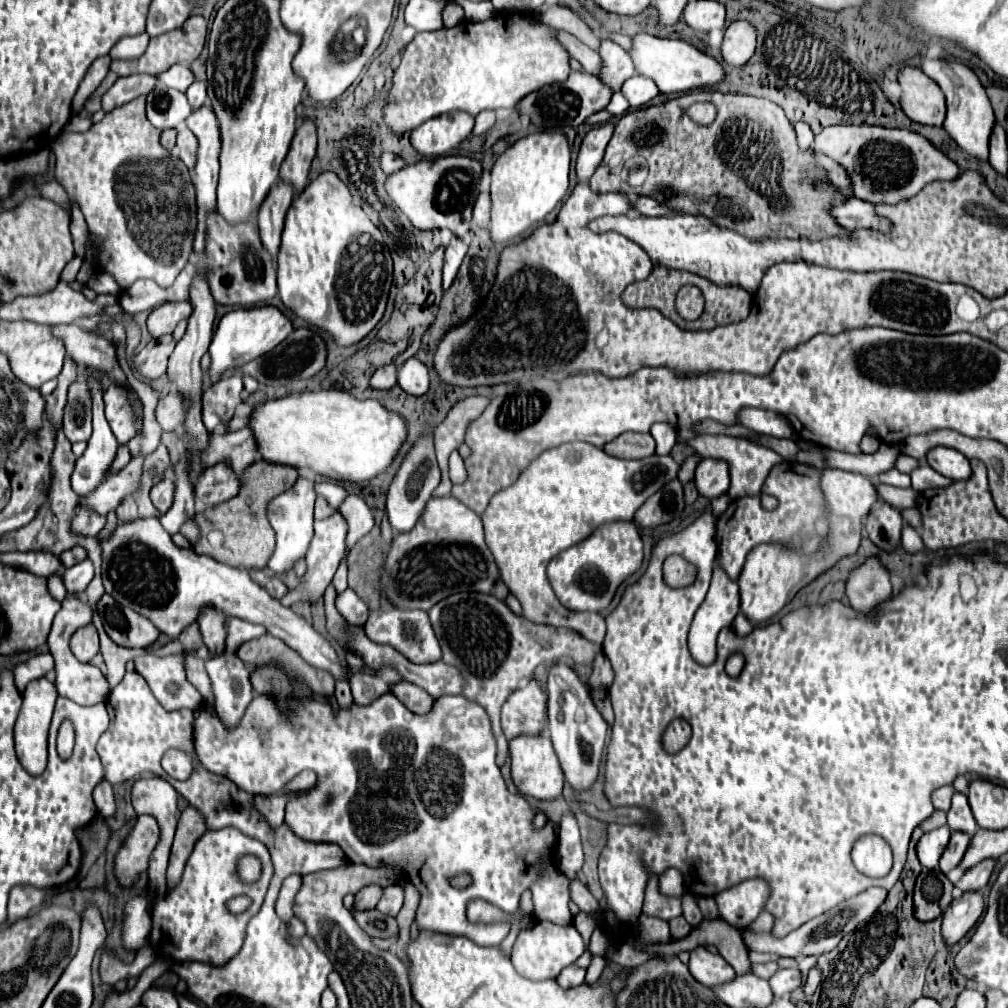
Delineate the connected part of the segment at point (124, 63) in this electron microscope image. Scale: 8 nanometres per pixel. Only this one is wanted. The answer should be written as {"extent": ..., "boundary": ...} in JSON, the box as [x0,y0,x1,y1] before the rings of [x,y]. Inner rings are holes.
{"extent":[111,16,207,76],"boundary":[[[191,16],[191,18],[187,18],[187,22],[181,28],[171,30],[167,34],[161,34],[157,38],[151,38],[149,46],[141,58],[113,60],[111,70],[119,76],[131,76],[131,74],[153,74],[153,76],[157,76],[157,74],[165,72],[167,68],[171,68],[173,64],[191,64],[201,54],[203,44],[205,44],[205,36],[207,36],[207,20],[203,16]]]}

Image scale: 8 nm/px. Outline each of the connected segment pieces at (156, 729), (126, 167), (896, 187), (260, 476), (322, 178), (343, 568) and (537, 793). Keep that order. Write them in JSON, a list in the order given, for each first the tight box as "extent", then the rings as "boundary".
[{"extent":[97,672,193,784],"boundary":[[[127,672],[125,678],[111,690],[107,710],[111,716],[111,726],[97,744],[97,754],[105,766],[105,780],[111,784],[121,784],[141,774],[167,778],[167,772],[161,768],[161,756],[169,750],[169,744],[179,746],[179,742],[185,742],[185,738],[191,736],[193,710],[185,708],[179,712],[167,712],[155,700],[145,678],[138,672]]]},{"extent":[53,98,195,288],"boundary":[[[137,98],[125,106],[119,106],[115,110],[111,110],[109,114],[105,114],[105,118],[97,124],[93,124],[87,132],[83,134],[73,134],[73,132],[61,132],[55,142],[53,142],[53,152],[57,156],[57,166],[55,166],[55,180],[65,188],[67,196],[69,196],[69,202],[72,206],[74,203],[80,208],[87,220],[87,226],[89,226],[89,234],[97,240],[97,244],[101,244],[101,252],[99,252],[99,266],[111,274],[115,278],[115,282],[123,288],[131,286],[137,278],[151,278],[155,280],[161,288],[169,288],[177,274],[183,270],[183,266],[187,264],[189,256],[191,256],[191,240],[193,240],[193,232],[195,232],[195,188],[193,188],[193,182],[191,182],[191,176],[189,176],[189,170],[187,166],[175,158],[169,150],[165,150],[161,144],[159,144],[159,134],[161,130],[157,130],[155,126],[151,126],[151,122],[147,120],[145,116],[145,98]]]},{"extent":[815,126,959,204],"boundary":[[[827,126],[815,136],[815,152],[823,152],[845,168],[851,180],[851,196],[871,204],[899,204],[935,180],[955,180],[959,168],[929,140],[899,128],[883,126]]]},{"extent":[193,460,299,568],"boundary":[[[257,460],[255,464],[251,464],[243,472],[243,488],[239,496],[219,506],[205,508],[201,514],[195,514],[203,536],[199,536],[199,544],[193,550],[199,554],[207,554],[219,562],[231,564],[235,568],[265,568],[267,556],[271,556],[271,548],[275,548],[275,534],[267,524],[265,506],[271,498],[279,496],[279,492],[285,492],[285,478],[287,488],[291,488],[297,482],[299,474],[293,466],[273,464],[267,460]]]},{"extent":[277,172,393,348],"boundary":[[[323,172],[303,190],[303,196],[297,196],[293,200],[285,216],[285,230],[281,236],[281,248],[277,256],[279,262],[277,290],[285,308],[291,310],[297,318],[305,320],[309,326],[327,330],[335,340],[335,344],[341,348],[359,344],[377,326],[377,322],[383,318],[391,280],[393,280],[391,254],[383,258],[381,268],[377,268],[379,264],[375,264],[375,258],[369,258],[373,260],[369,262],[365,250],[361,250],[359,246],[359,238],[363,234],[369,234],[371,242],[383,244],[383,254],[385,250],[389,250],[379,228],[367,218],[367,214],[361,208],[353,206],[351,194],[347,186],[339,180],[339,176],[333,172]]]},{"extent":[333,560,347,594],"boundary":[[[343,560],[343,564],[337,568],[335,572],[335,578],[333,578],[333,586],[335,586],[335,592],[341,594],[343,590],[347,590],[347,562]]]},{"extent":[509,734,565,800],"boundary":[[[521,734],[509,742],[509,750],[511,750],[511,776],[521,794],[539,800],[553,800],[561,794],[565,786],[565,776],[549,738],[541,734]]]}]

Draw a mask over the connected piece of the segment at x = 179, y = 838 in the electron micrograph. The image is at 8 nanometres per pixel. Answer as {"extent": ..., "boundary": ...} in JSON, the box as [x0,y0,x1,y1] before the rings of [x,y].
{"extent":[167,806,205,888],"boundary":[[[187,806],[181,812],[177,834],[175,834],[175,842],[173,842],[173,850],[171,850],[171,862],[169,862],[169,870],[167,870],[167,886],[169,888],[171,888],[171,884],[177,884],[179,876],[183,874],[183,866],[185,866],[189,854],[193,852],[195,842],[203,834],[205,834],[203,816],[195,808]]]}

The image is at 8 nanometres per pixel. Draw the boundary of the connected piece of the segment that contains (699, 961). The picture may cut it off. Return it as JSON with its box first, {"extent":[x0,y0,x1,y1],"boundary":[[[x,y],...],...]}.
{"extent":[689,946,735,986],"boundary":[[[703,946],[691,952],[689,970],[703,986],[715,986],[725,980],[733,980],[735,976],[735,970],[723,960],[723,956],[711,954]]]}

